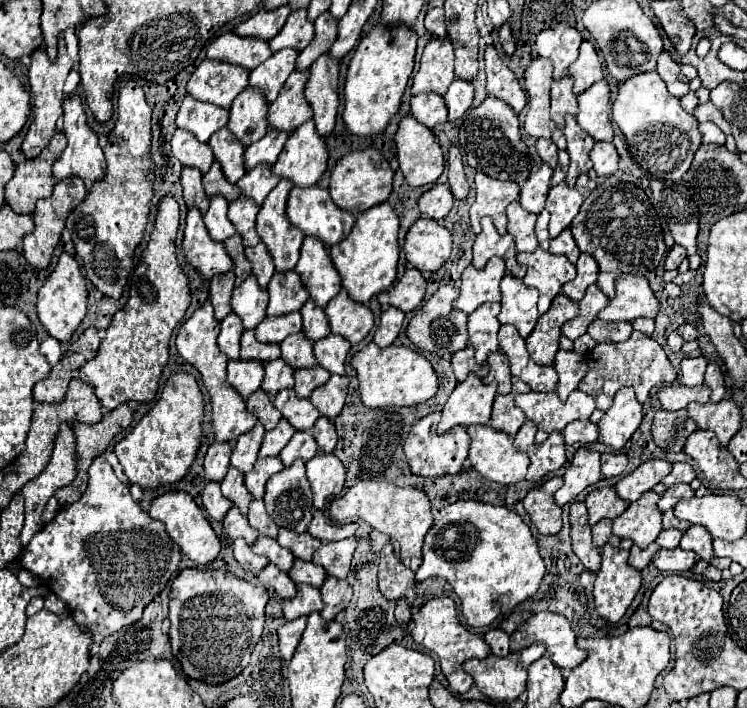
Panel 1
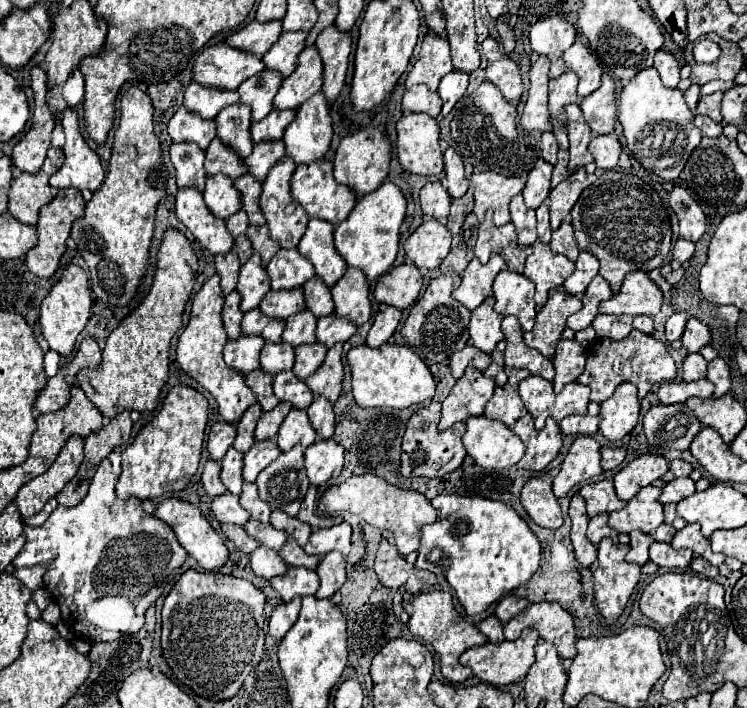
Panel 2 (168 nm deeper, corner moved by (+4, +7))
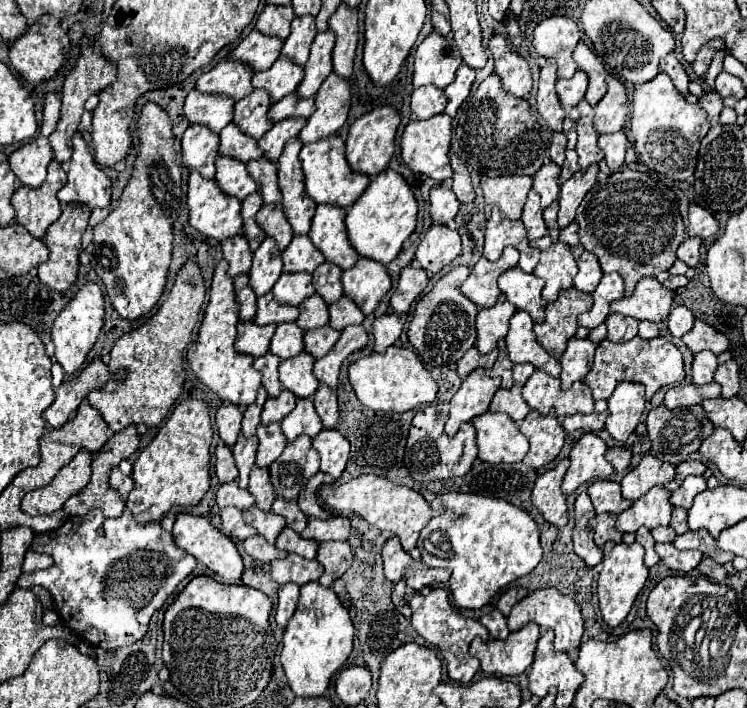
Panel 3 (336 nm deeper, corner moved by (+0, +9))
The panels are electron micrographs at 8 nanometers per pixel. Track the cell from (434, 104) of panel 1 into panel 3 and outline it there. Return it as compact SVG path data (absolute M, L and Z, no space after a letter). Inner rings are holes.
M421 86L411 96L411 110L413 116L419 120L427 120L439 112L443 112L447 106L447 96L437 86Z

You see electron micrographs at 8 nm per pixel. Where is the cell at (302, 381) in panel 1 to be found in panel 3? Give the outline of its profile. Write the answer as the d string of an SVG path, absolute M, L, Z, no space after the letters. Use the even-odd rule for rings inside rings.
M321 326L319 330L309 330L305 332L305 350L315 356L315 358L323 358L327 354L327 350L333 348L333 344L339 340L341 332L331 330L331 326Z

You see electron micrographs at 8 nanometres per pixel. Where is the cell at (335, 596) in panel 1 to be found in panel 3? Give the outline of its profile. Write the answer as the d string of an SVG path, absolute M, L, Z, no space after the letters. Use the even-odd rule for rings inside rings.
M323 542L323 544L319 544L317 560L325 568L319 582L323 586L331 586L333 580L341 578L349 570L349 566L353 562L351 546L349 546L349 542Z

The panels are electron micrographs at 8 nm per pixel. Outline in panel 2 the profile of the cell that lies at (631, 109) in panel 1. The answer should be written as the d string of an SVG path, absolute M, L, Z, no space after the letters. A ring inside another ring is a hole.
M655 68L637 72L635 78L623 86L617 116L631 156L663 180L677 180L689 154L701 142L701 130L693 124L693 112L687 108L683 92L679 88L665 88Z

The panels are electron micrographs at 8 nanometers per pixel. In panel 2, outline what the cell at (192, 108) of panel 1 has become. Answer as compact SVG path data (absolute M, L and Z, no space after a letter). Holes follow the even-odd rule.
M191 82L185 90L183 108L187 108L193 114L199 114L205 120L213 120L225 106L231 106L239 100L237 92L223 92L199 86Z

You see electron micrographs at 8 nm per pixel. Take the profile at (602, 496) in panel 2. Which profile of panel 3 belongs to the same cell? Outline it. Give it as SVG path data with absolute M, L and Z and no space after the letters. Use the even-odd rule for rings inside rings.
M593 482L587 488L587 494L591 496L591 502L595 506L595 512L613 512L613 514L621 514L623 510L627 510L631 506L629 500L625 500L621 496L619 484L617 482Z

